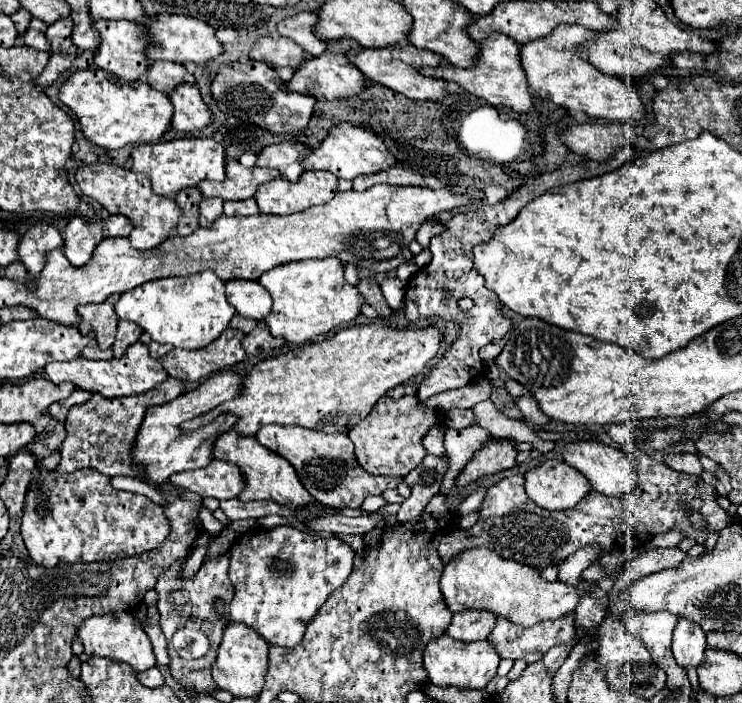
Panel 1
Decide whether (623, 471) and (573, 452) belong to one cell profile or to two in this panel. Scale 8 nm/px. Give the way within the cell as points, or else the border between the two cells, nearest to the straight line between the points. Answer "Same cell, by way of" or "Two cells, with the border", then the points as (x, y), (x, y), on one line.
Same cell, by way of (593, 467)

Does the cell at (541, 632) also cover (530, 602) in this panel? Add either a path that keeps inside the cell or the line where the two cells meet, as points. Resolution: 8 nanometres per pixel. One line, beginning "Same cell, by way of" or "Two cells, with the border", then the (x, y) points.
Two cells, with the border (497, 616), (507, 617), (522, 627), (533, 627), (536, 623), (559, 619), (569, 612), (575, 612)

